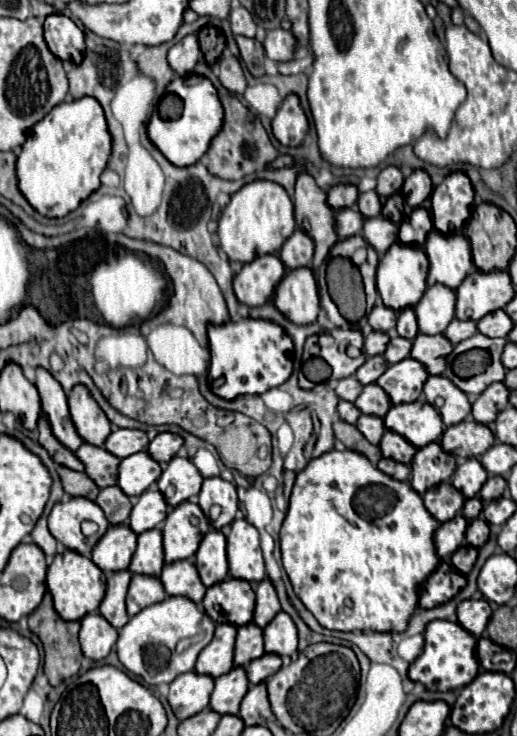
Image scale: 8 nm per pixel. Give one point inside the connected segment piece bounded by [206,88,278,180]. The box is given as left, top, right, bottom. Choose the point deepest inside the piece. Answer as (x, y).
(242, 146)

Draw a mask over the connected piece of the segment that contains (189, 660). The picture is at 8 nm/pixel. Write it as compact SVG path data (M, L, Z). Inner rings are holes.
M166 596L162 602L156 602L148 608L142 608L136 616L132 616L124 628L120 628L116 650L118 658L126 670L136 674L150 686L158 686L162 682L172 682L176 676L194 670L196 658L206 648L214 636L216 624L208 620L208 614L198 608L196 602L186 596ZM182 638L196 638L184 652L176 652L176 644Z

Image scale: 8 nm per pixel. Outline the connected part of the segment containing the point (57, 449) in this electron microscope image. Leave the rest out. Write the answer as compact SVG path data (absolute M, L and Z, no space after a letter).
M40 414L40 420L38 420L38 442L50 452L50 456L54 458L56 464L62 464L62 466L68 466L72 470L78 470L82 472L84 470L84 464L76 458L74 452L68 452L68 448L64 448L64 444L60 444L56 440L56 436L52 436L52 428L48 428L48 418L44 414Z

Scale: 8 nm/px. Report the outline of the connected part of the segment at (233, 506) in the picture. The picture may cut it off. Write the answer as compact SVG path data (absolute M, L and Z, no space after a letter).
M212 476L206 478L202 484L202 490L198 494L198 504L204 510L204 514L208 514L208 508L212 504L220 504L222 506L222 514L218 516L218 520L212 522L212 526L216 530L220 530L222 526L230 524L236 518L238 512L238 496L236 496L236 486L220 476Z

